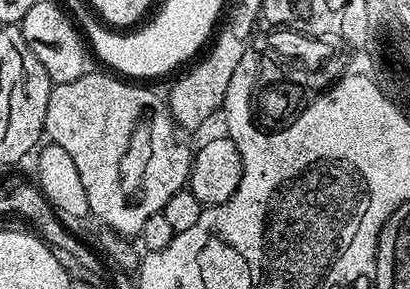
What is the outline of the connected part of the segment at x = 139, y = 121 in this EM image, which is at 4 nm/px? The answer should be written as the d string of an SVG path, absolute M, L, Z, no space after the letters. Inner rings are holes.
M85 71L69 83L55 85L49 95L49 107L45 107L43 127L50 144L65 147L73 158L89 199L90 216L96 217L110 232L135 239L145 219L162 213L171 196L188 184L193 149L179 138L180 130L160 94L158 97L147 89L138 89L135 86L138 84L130 80L107 73Z

